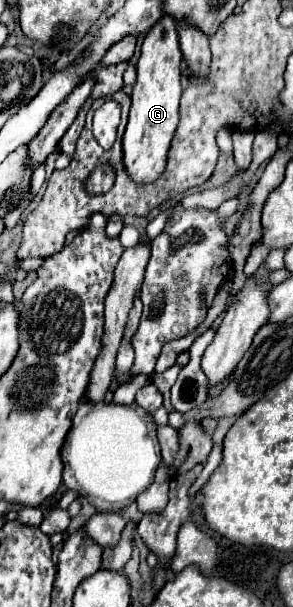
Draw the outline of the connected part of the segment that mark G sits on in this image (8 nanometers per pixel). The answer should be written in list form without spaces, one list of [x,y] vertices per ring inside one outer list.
[[[164,17],[148,31],[142,43],[142,55],[136,65],[138,81],[132,91],[130,119],[122,137],[124,167],[136,183],[154,183],[166,169],[166,155],[178,127],[178,105],[182,95],[180,61],[182,51],[178,45],[176,23],[170,17]]]

